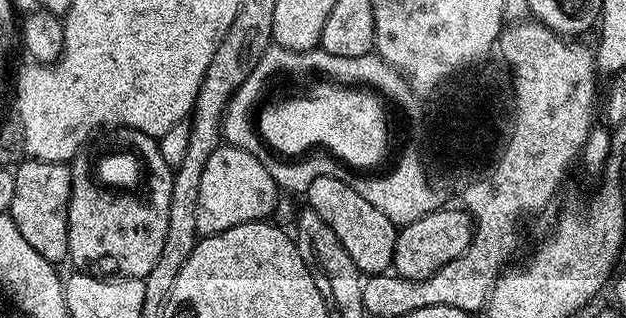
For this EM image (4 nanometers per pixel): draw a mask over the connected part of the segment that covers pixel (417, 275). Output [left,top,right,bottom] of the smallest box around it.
[392,207,473,281]

